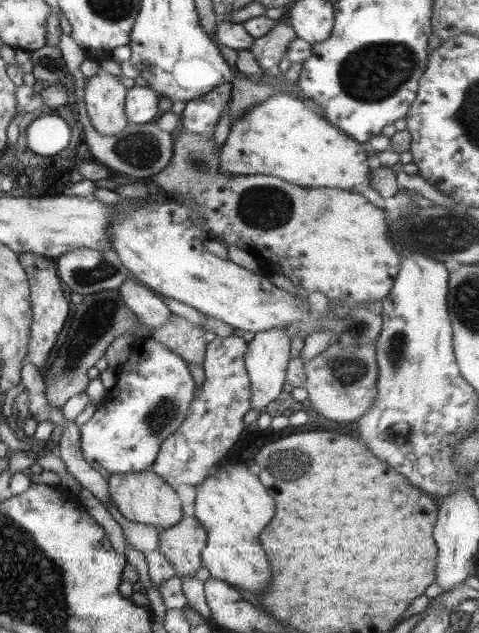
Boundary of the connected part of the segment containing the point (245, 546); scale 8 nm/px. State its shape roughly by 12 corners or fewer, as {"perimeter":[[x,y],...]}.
{"perimeter":[[242,464],[196,486],[211,579],[260,596],[275,498]]}

